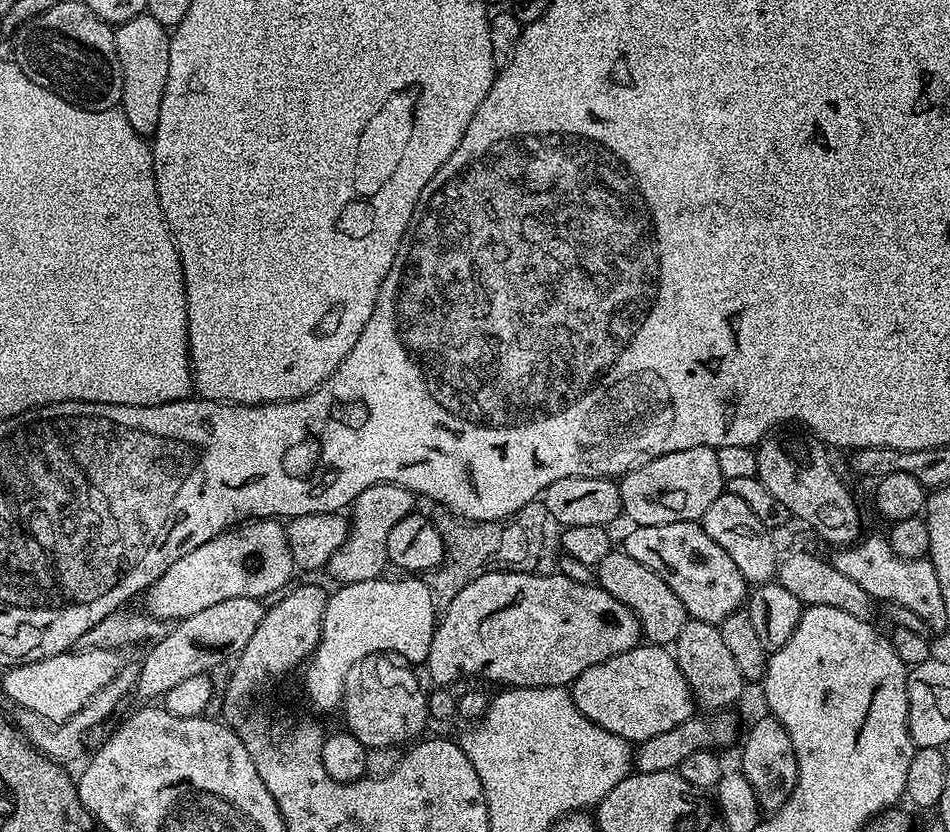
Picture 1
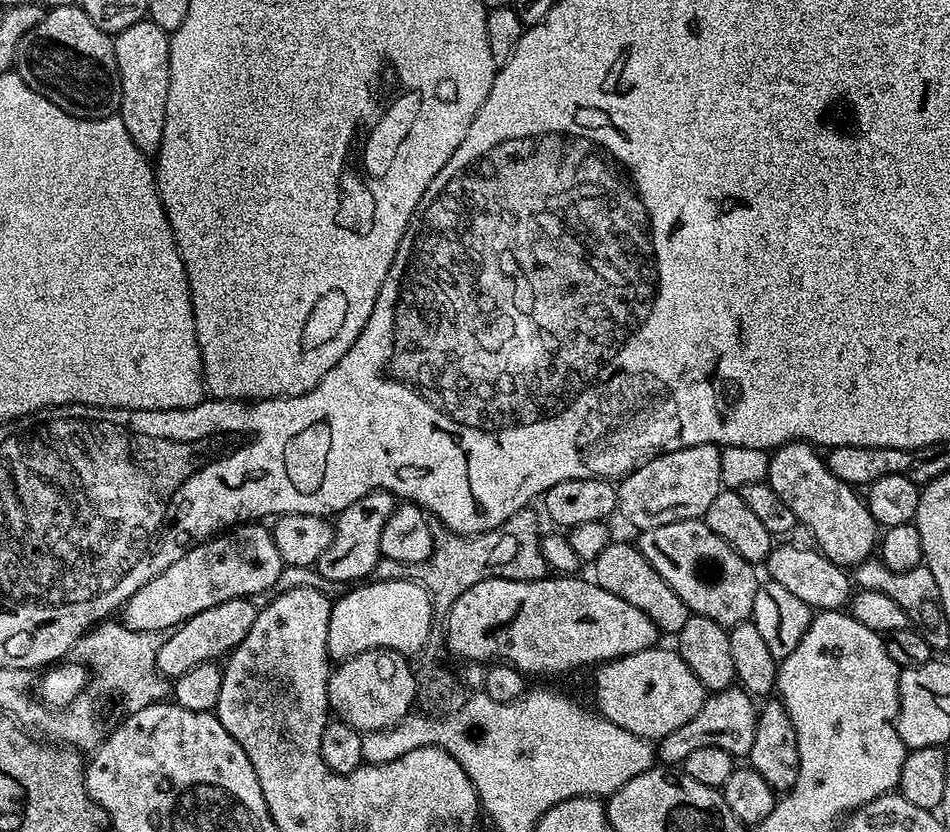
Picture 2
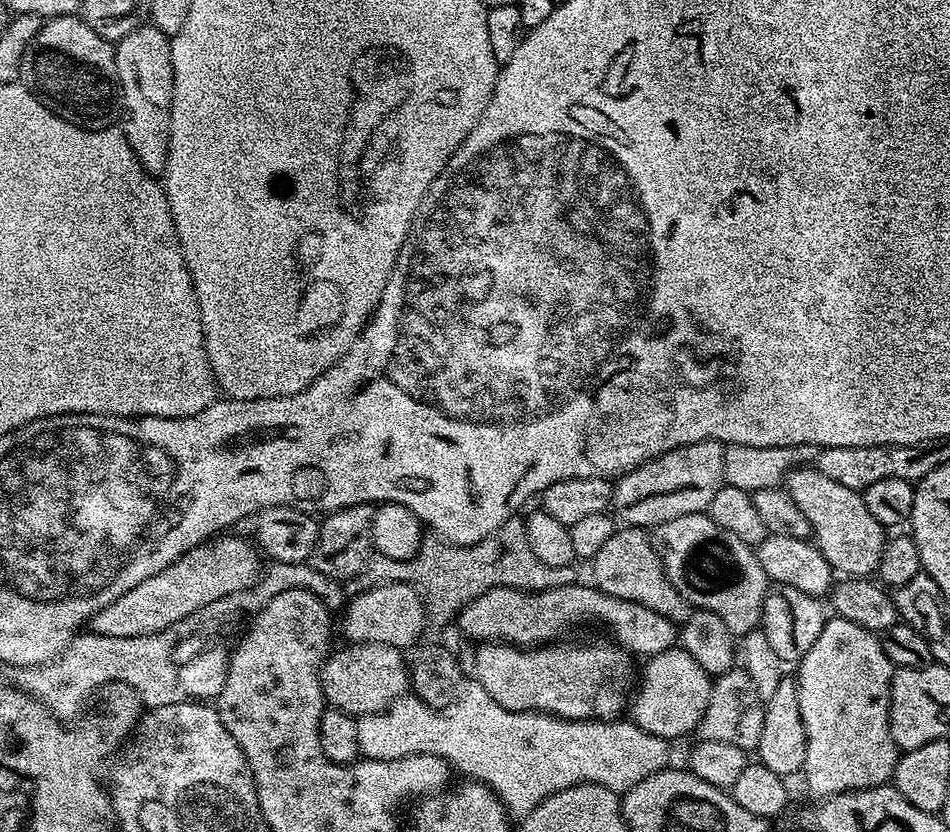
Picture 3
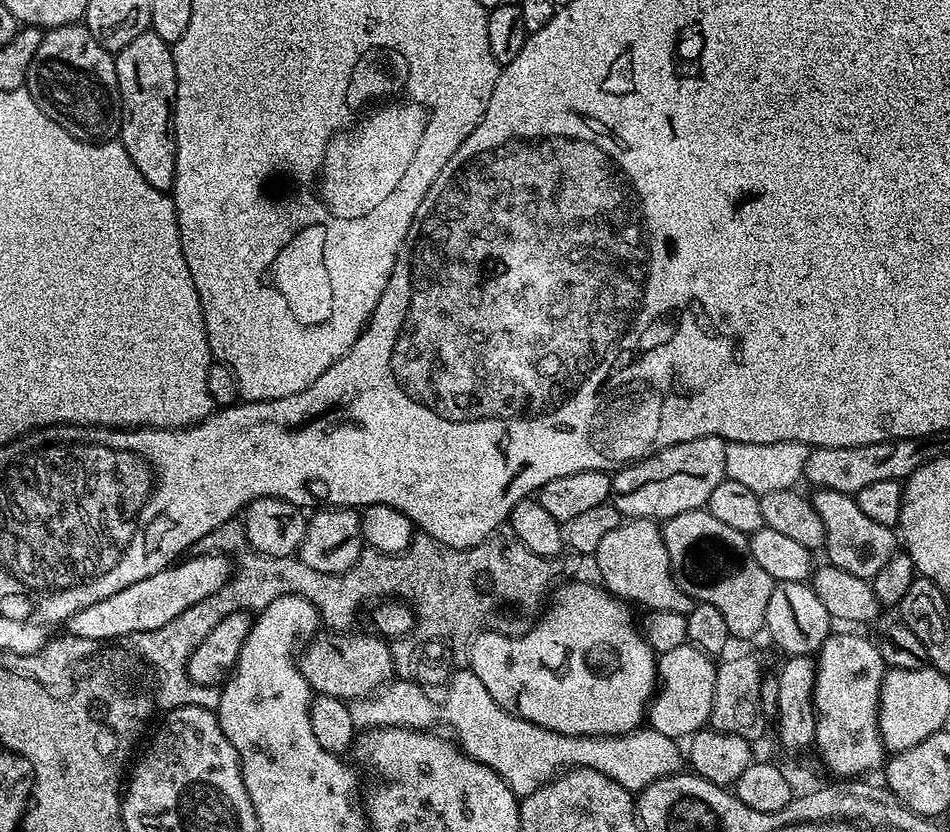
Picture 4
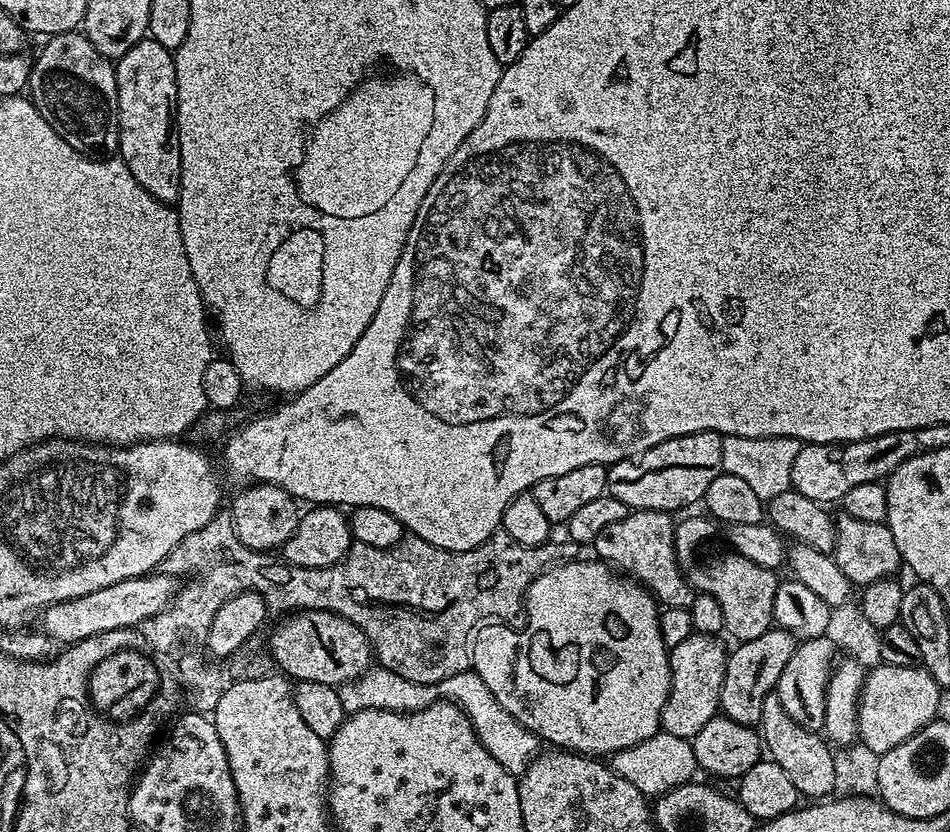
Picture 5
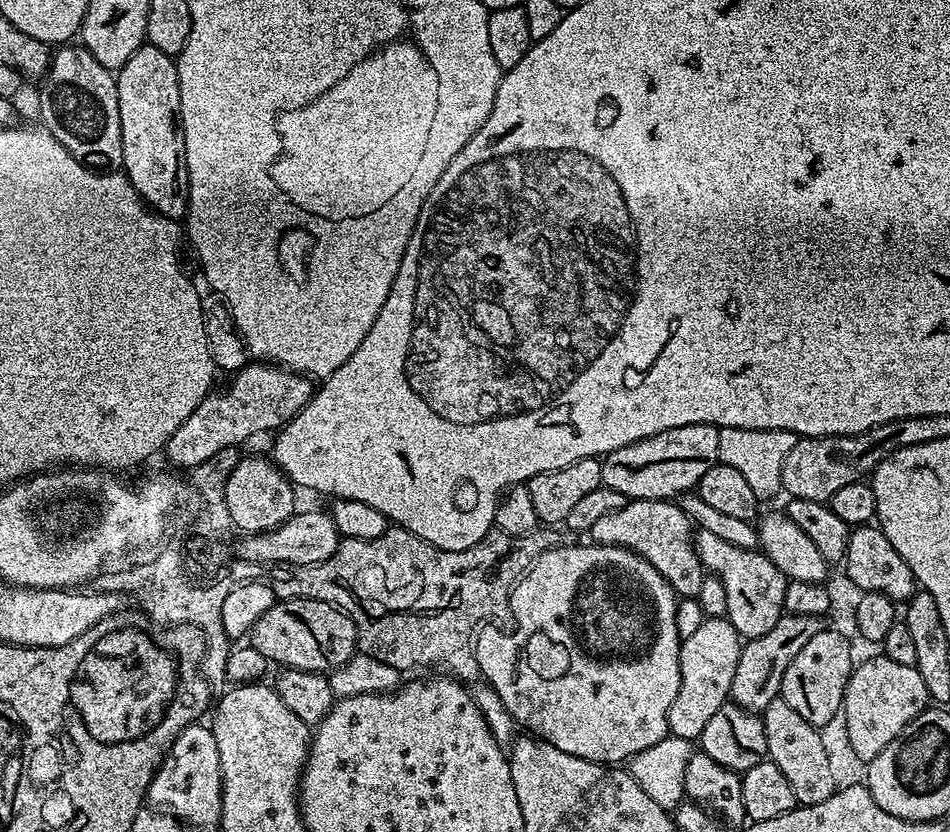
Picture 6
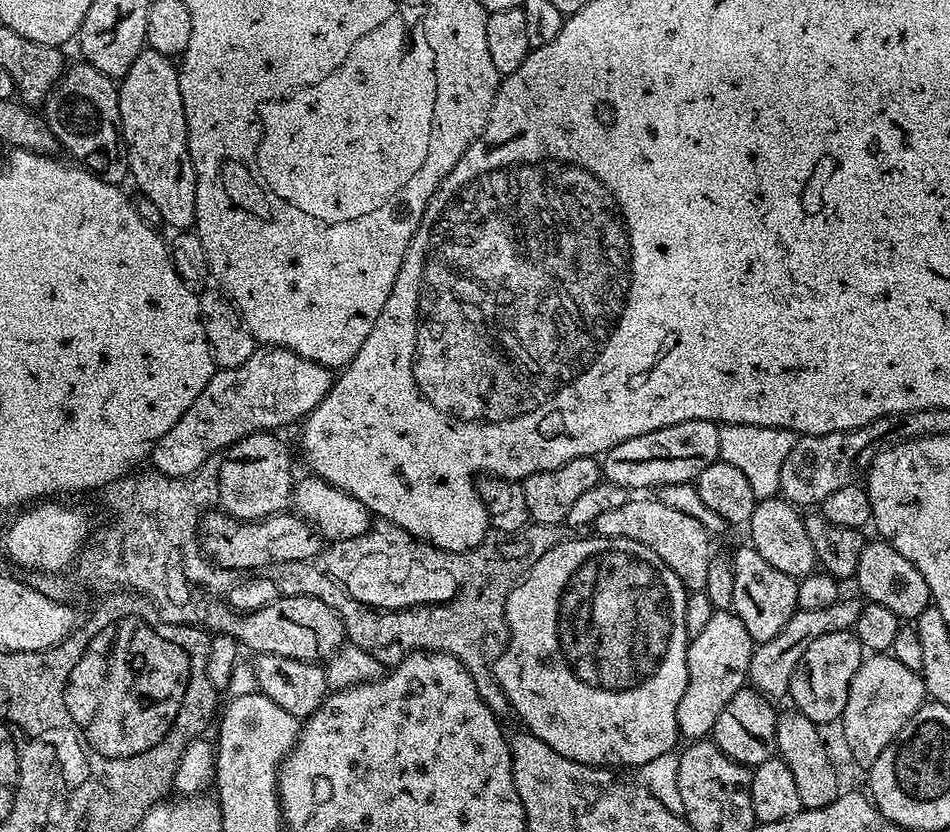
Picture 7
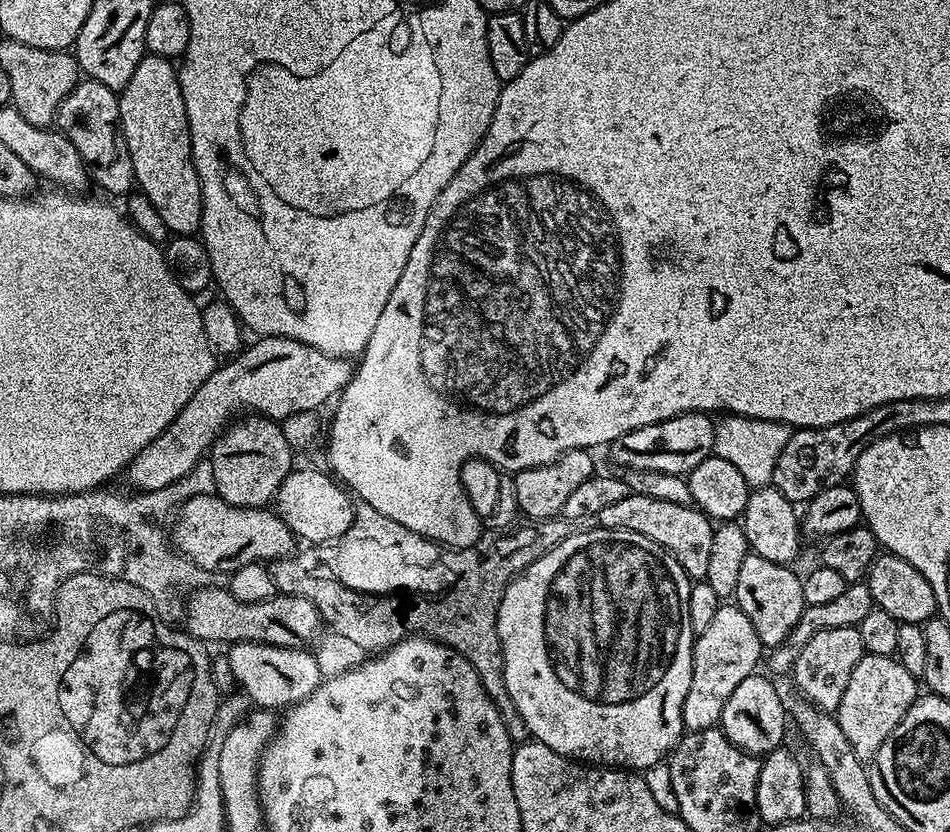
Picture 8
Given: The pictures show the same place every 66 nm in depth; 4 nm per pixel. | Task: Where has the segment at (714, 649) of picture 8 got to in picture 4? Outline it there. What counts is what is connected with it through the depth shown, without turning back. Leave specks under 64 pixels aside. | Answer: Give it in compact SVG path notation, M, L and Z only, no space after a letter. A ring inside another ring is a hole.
M685 642L675 650L666 650L658 656L658 687L646 713L647 723L658 734L673 738L691 738L712 719L714 682L717 661L708 653Z

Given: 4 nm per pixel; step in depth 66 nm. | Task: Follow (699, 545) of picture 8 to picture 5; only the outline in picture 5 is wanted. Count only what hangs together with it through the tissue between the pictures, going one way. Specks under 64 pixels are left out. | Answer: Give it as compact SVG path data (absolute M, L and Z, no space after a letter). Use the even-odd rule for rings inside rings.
M629 511L622 522L613 522L602 530L602 534L598 534L594 551L603 563L639 580L664 608L688 609L694 602L697 593L676 561L676 524L669 513Z

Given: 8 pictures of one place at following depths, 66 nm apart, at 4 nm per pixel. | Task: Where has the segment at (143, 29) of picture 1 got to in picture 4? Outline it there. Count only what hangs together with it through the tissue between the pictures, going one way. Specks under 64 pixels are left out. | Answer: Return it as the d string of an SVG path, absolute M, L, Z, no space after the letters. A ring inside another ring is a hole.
M151 30L138 34L134 42L130 42L118 53L115 53L116 77L120 87L120 135L118 137L126 154L130 154L130 162L138 166L142 178L154 186L154 190L171 193L174 182L174 166L176 165L176 129L171 127L172 109L176 103L176 67L172 57L173 45L167 44L158 34Z

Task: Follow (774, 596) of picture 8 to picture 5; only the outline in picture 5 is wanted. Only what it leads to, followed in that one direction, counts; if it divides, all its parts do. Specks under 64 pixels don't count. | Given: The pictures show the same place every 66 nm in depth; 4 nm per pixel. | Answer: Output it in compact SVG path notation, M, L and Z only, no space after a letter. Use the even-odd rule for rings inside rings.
M707 515L692 516L689 520L676 524L676 561L684 572L684 577L697 593L718 598L722 602L722 615L726 618L724 632L733 636L733 641L743 642L750 638L758 638L758 634L766 634L773 627L774 594L778 576L771 568L758 566L758 562L750 562L750 558L742 558L737 552L729 551L728 556L716 556L712 560L712 548L708 539L712 536L713 521Z

